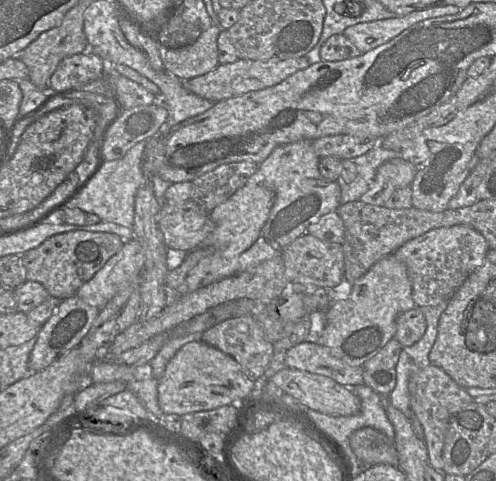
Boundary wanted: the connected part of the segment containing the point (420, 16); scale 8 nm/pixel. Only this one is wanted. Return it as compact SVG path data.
M457 6L433 7L414 11L404 16L360 23L346 28L343 35L361 52L366 53L387 43L412 25L426 19L460 12Z

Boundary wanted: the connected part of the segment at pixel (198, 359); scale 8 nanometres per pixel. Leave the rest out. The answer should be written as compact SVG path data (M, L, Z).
M193 340L181 347L168 362L158 381L158 403L164 413L180 416L240 404L251 394L254 382L243 374L233 357L202 340Z

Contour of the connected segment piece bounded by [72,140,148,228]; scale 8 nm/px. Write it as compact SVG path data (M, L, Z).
M142 140L130 148L122 158L105 160L72 206L82 211L96 214L102 221L132 228L135 195L138 189L148 182L148 178L142 171L143 152L146 144L147 140Z

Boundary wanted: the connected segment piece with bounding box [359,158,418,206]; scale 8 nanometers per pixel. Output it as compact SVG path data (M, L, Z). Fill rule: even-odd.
M394 158L381 164L370 188L360 197L359 201L385 206L393 192L399 188L411 186L418 167L411 162Z

